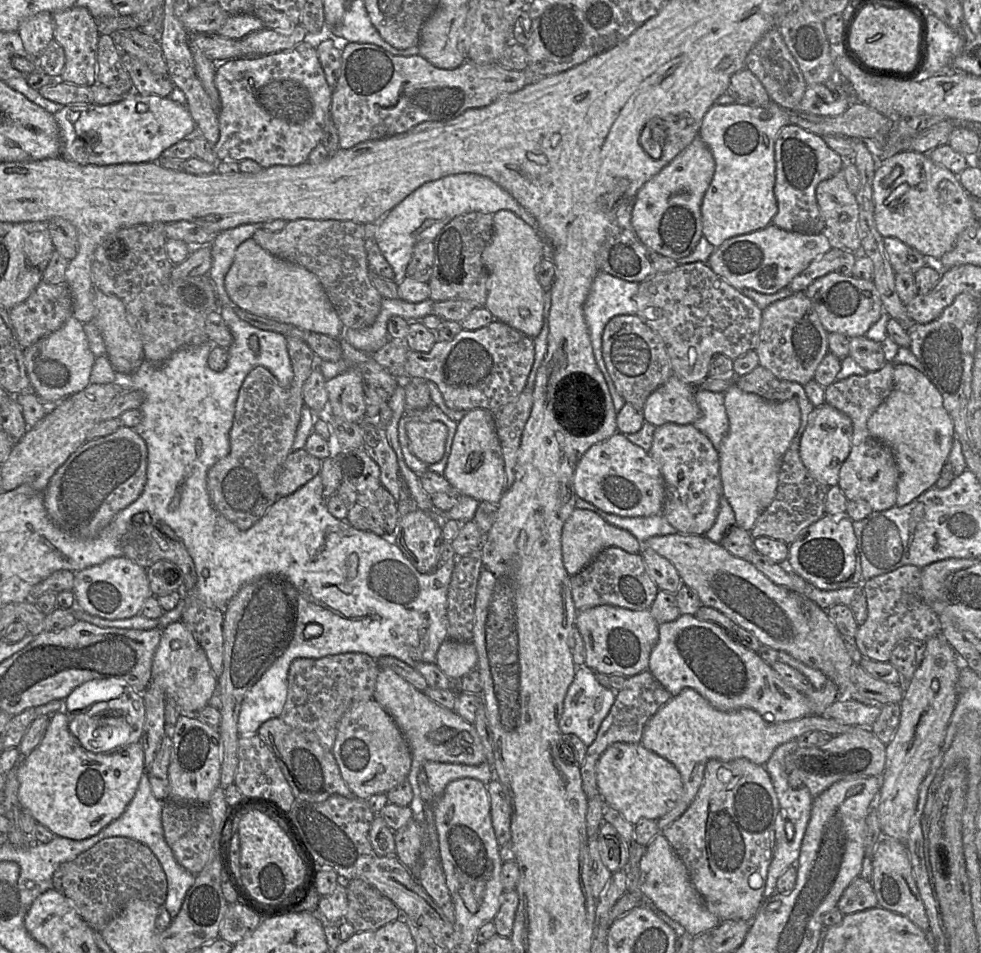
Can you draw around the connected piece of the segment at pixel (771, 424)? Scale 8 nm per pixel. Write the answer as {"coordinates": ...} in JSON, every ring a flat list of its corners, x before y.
{"coordinates":[[736,383,724,392,724,404,729,419,729,431,718,450,722,494,733,509,735,525,750,532,758,517,775,498,782,458,798,432,801,412,794,399,781,402,768,401,758,394,744,392]]}

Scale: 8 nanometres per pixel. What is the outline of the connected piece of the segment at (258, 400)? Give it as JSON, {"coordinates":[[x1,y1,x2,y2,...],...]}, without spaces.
{"coordinates":[[288,336,287,348,294,372,289,388,283,388,276,377,265,367,258,366,246,377,236,402,234,421,230,431,230,453,214,464,208,472,208,490,215,509,232,522,239,530,246,531,259,522,277,502,276,477,292,446,305,405,303,388,318,358,306,341]]}

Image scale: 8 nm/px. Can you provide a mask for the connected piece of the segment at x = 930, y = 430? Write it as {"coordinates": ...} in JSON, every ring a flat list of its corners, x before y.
{"coordinates":[[894,364,892,390,869,418,867,428,872,437,888,445,894,454,899,473,897,507,911,503,935,486,952,448,954,426,950,415,943,406,941,394,923,372,908,364]]}

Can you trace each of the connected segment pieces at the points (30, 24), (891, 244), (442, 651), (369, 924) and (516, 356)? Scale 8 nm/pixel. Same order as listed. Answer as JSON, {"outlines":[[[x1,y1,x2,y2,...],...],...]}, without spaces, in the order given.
{"outlines":[[[39,12,25,19,18,29,25,50,37,58,54,40,54,31,54,17,49,12]],[[883,238,883,245,895,273,915,274,928,264,928,258,897,238]],[[445,640,438,652,436,663,454,681,459,681,472,670,477,670,478,653,472,642]],[[361,879,347,882,347,897,348,907,344,920,349,922,356,932,376,931,402,916,400,909,389,898]],[[499,320,474,330,461,330,452,341,437,340,428,353,409,351,405,369,410,378,434,382,453,410,496,410,525,388,535,358,534,339]]]}

